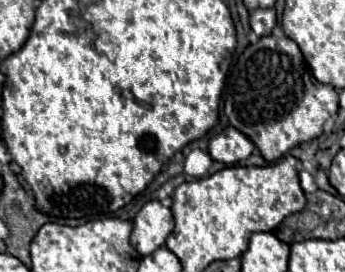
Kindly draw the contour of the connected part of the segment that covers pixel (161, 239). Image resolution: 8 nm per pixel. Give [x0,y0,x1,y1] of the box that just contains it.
[132,201,174,255]

